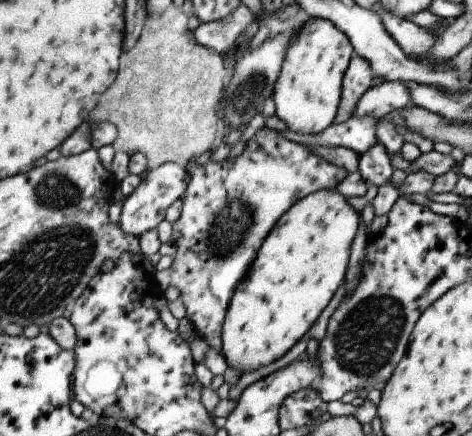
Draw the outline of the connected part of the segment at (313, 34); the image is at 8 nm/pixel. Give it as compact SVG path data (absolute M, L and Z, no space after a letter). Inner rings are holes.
M309 17L289 38L271 98L275 115L297 133L316 134L332 124L341 97L341 80L353 57L350 41L328 19Z

